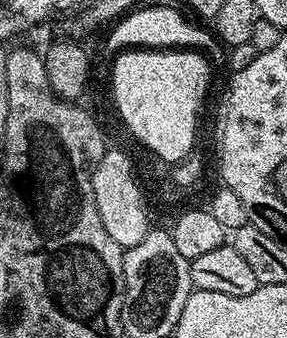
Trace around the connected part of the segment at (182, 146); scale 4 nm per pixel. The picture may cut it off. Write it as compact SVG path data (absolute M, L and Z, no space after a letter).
M159 51L156 55L129 55L114 70L114 99L120 100L122 116L128 117L130 131L143 139L146 147L160 149L163 157L187 155L196 145L196 116L208 93L207 56L196 51Z

